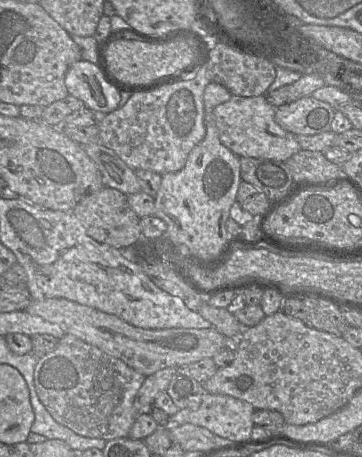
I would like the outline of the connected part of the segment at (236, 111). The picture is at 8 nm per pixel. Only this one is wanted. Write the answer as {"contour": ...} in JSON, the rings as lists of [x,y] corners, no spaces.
{"contour":[[[232,95],[229,101],[214,109],[214,119],[221,143],[238,157],[285,162],[299,152],[301,147],[294,134],[285,131],[274,121],[275,110],[264,95],[253,97]]]}

